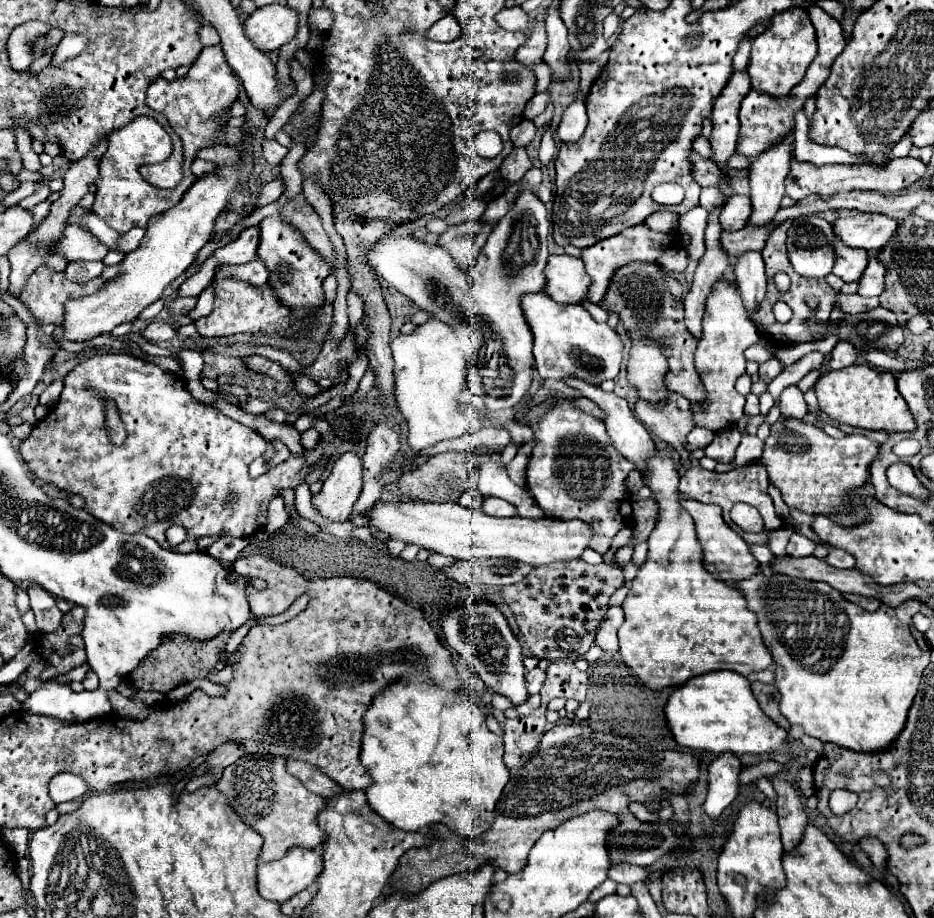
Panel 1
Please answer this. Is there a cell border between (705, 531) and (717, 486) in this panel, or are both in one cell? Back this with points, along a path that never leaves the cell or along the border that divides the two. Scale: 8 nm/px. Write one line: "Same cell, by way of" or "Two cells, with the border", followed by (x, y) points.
Two cells, with the border (679, 492), (696, 501), (720, 506), (723, 511), (724, 521), (730, 527), (733, 527), (738, 532), (738, 535), (749, 544)

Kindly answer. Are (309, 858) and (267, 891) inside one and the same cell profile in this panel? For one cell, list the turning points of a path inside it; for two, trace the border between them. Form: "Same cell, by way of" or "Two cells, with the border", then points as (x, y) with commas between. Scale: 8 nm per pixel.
Same cell, by way of (270, 881)

